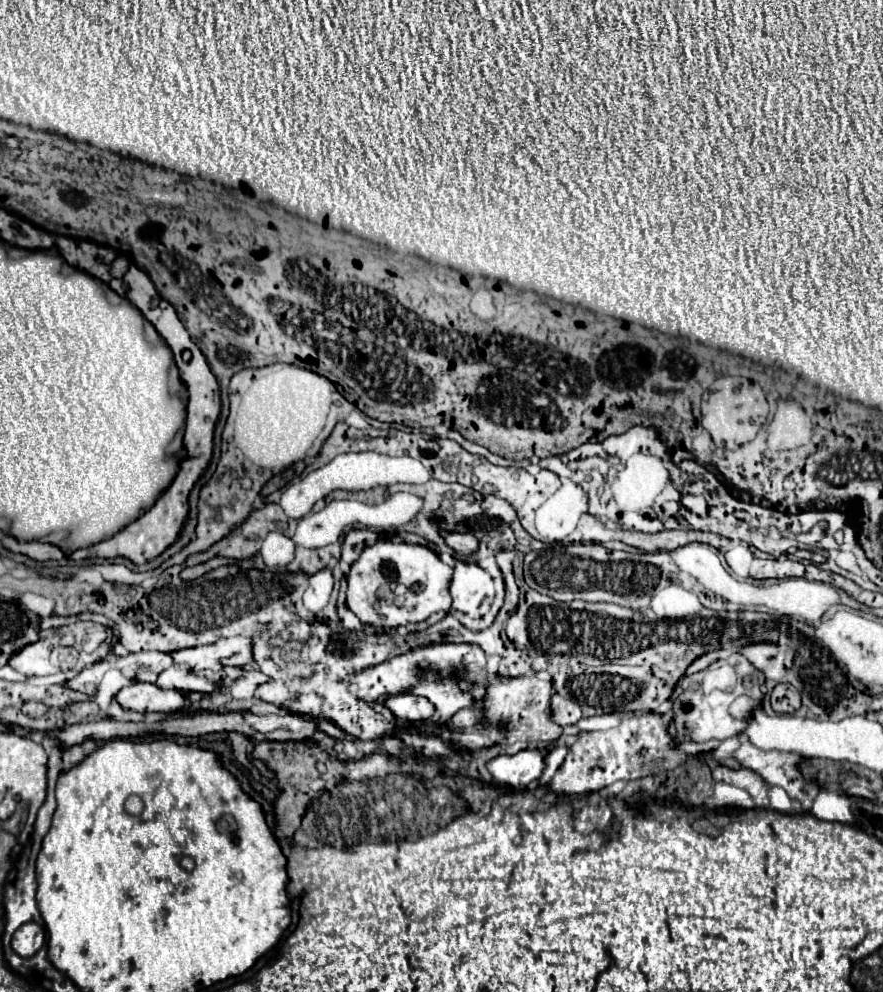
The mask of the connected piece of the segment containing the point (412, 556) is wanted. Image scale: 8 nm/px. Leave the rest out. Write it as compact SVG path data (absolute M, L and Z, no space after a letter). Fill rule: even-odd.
M377 541L373 547L365 547L359 555L359 559L351 565L351 571L347 575L347 607L361 619L361 623L371 623L377 627L401 627L407 623L425 621L429 615L437 611L449 611L451 607L451 595L449 595L449 579L453 569L445 565L435 551L423 547L423 545L409 545L409 543L391 543Z

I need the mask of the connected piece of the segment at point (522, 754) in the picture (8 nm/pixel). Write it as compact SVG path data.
M523 749L515 755L497 755L487 763L493 771L493 781L499 785L509 785L511 789L525 789L531 781L541 777L543 771L543 751Z

